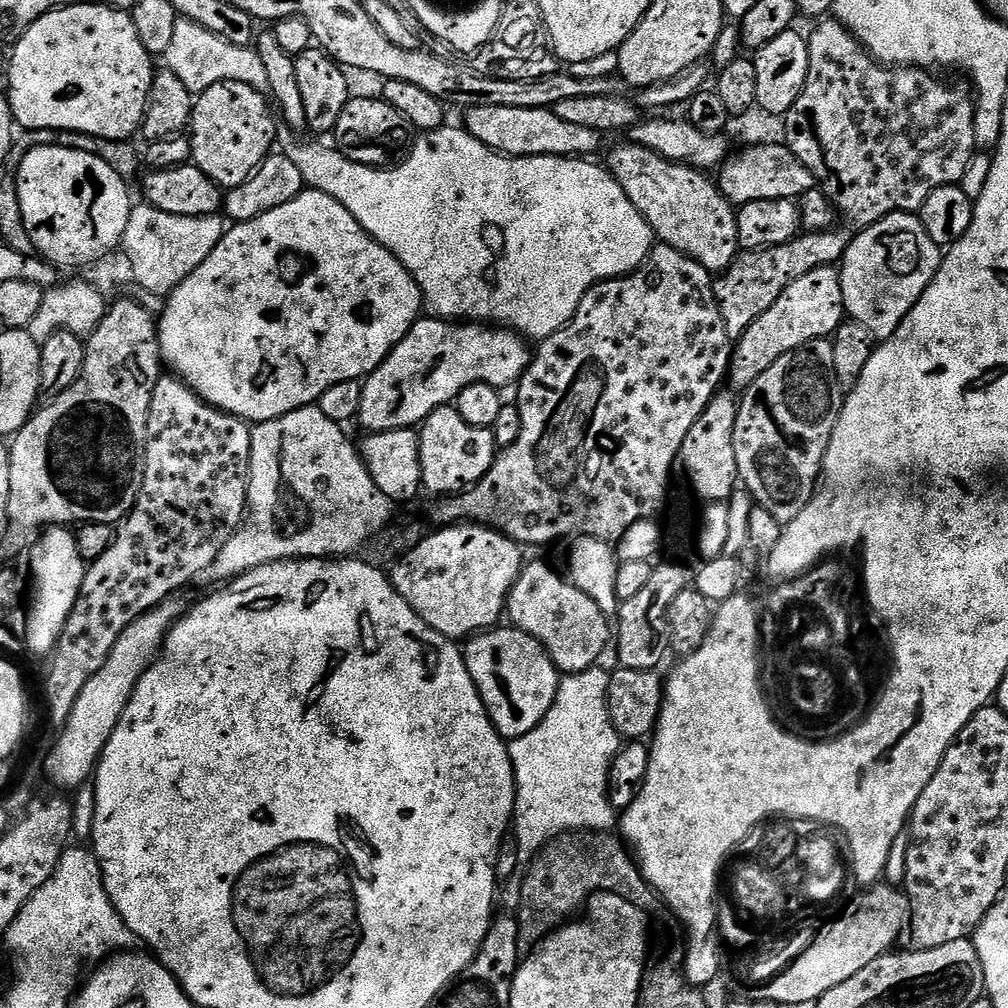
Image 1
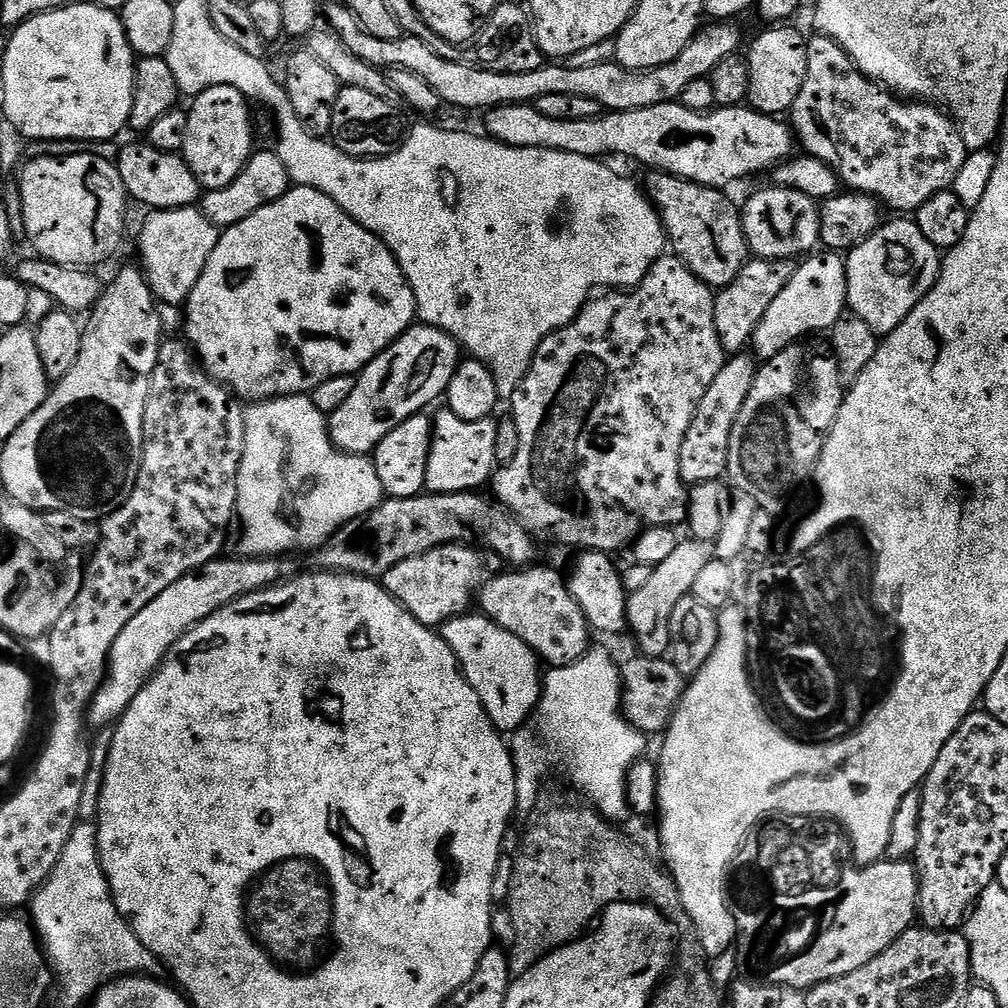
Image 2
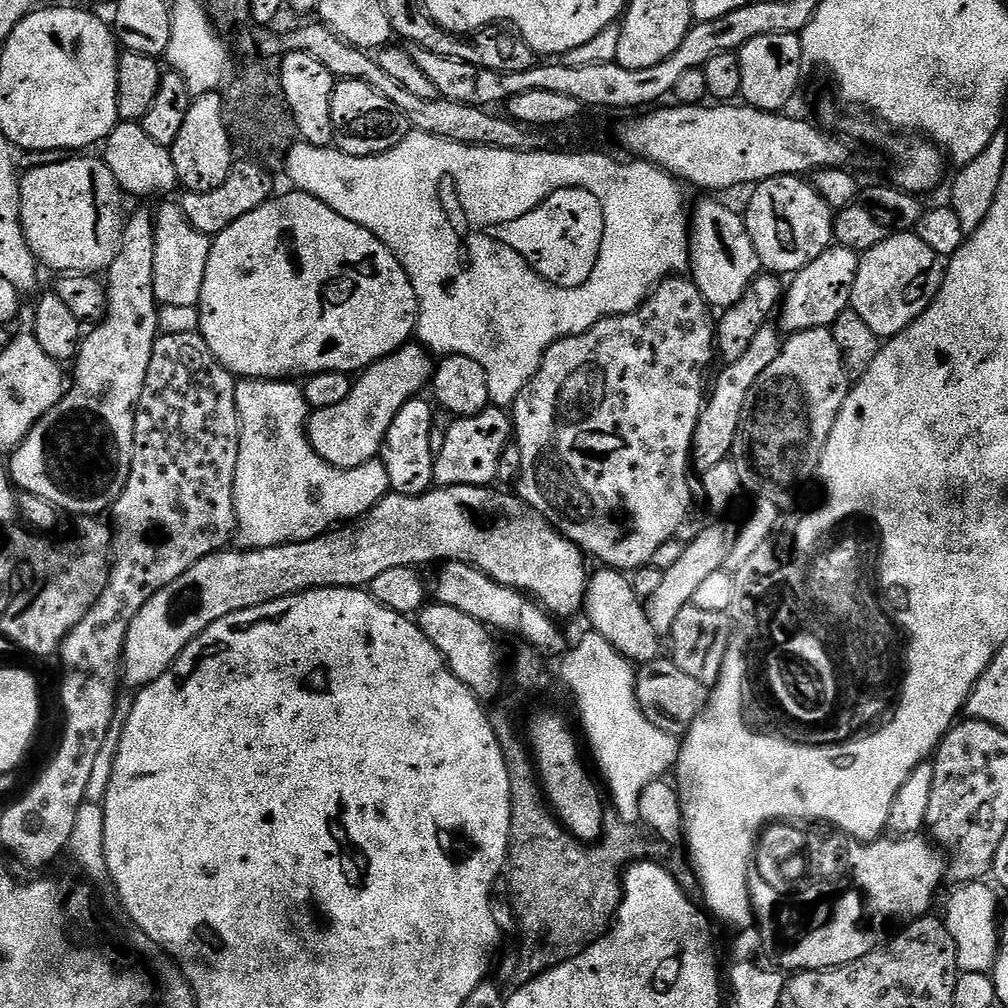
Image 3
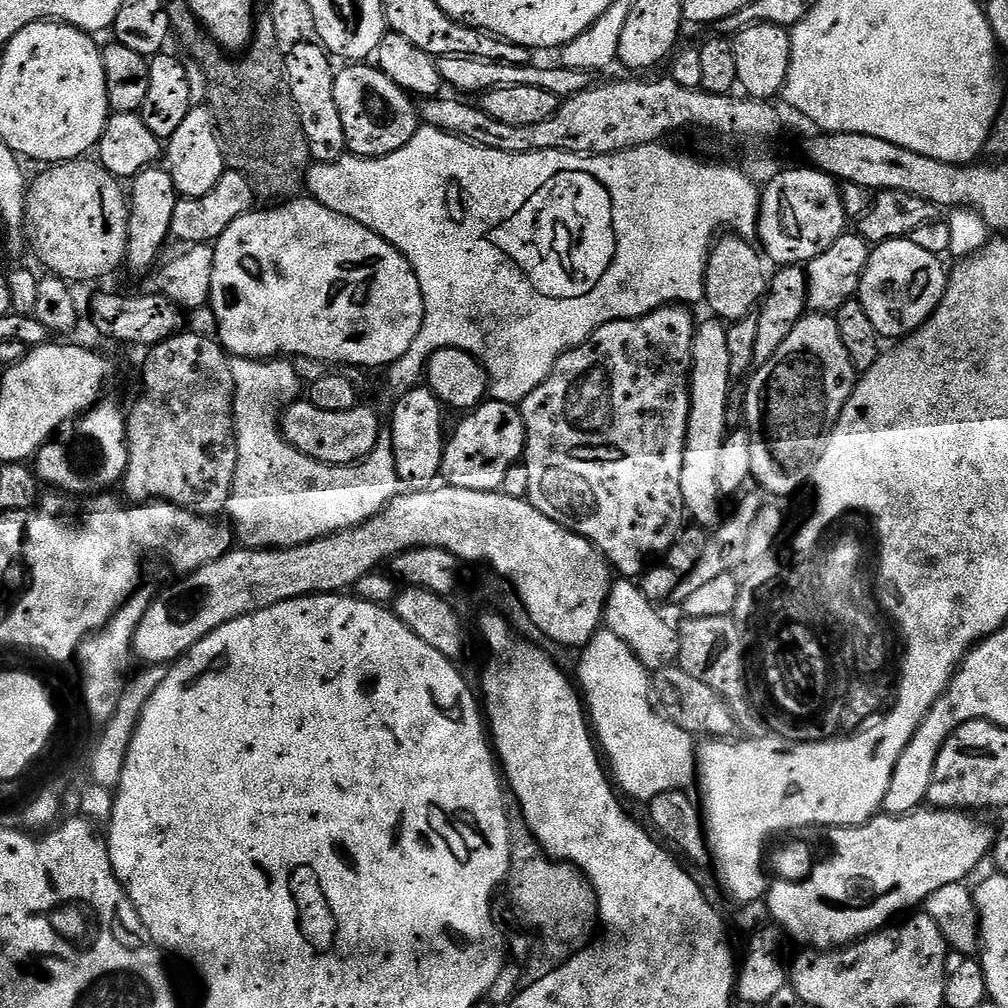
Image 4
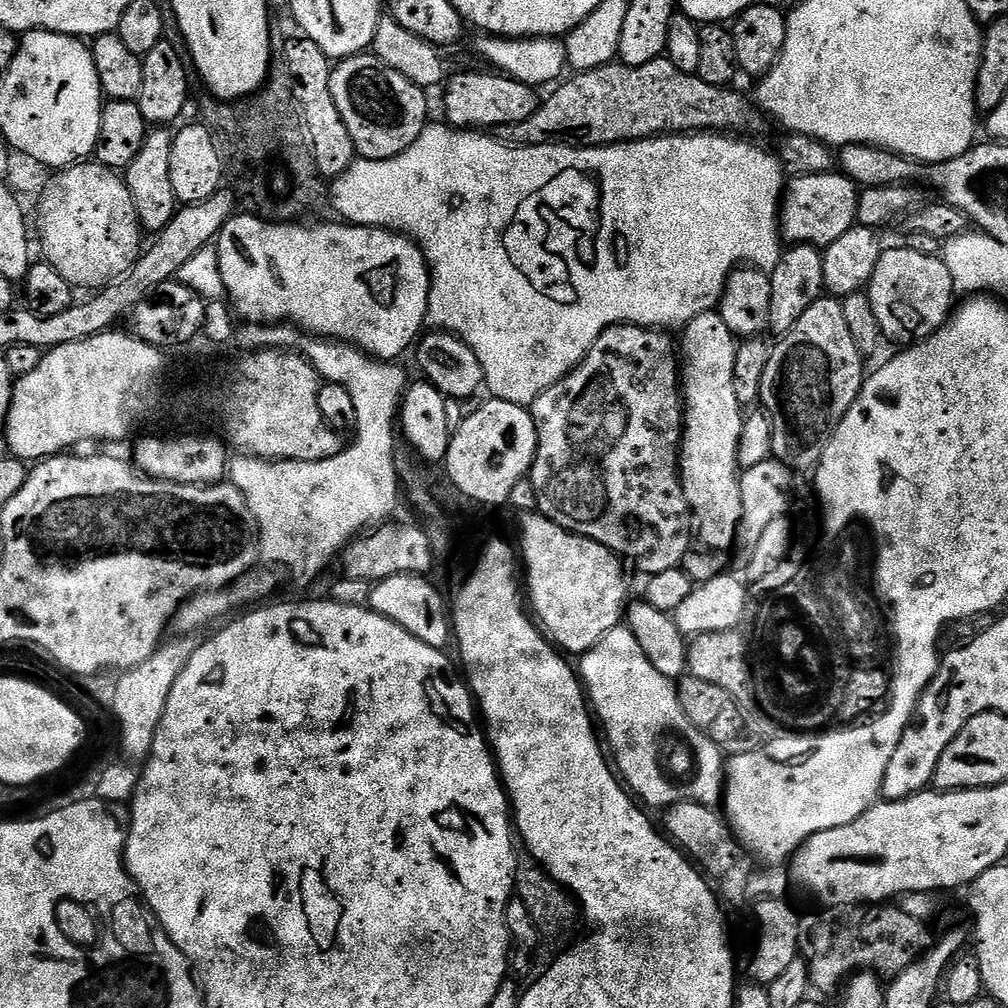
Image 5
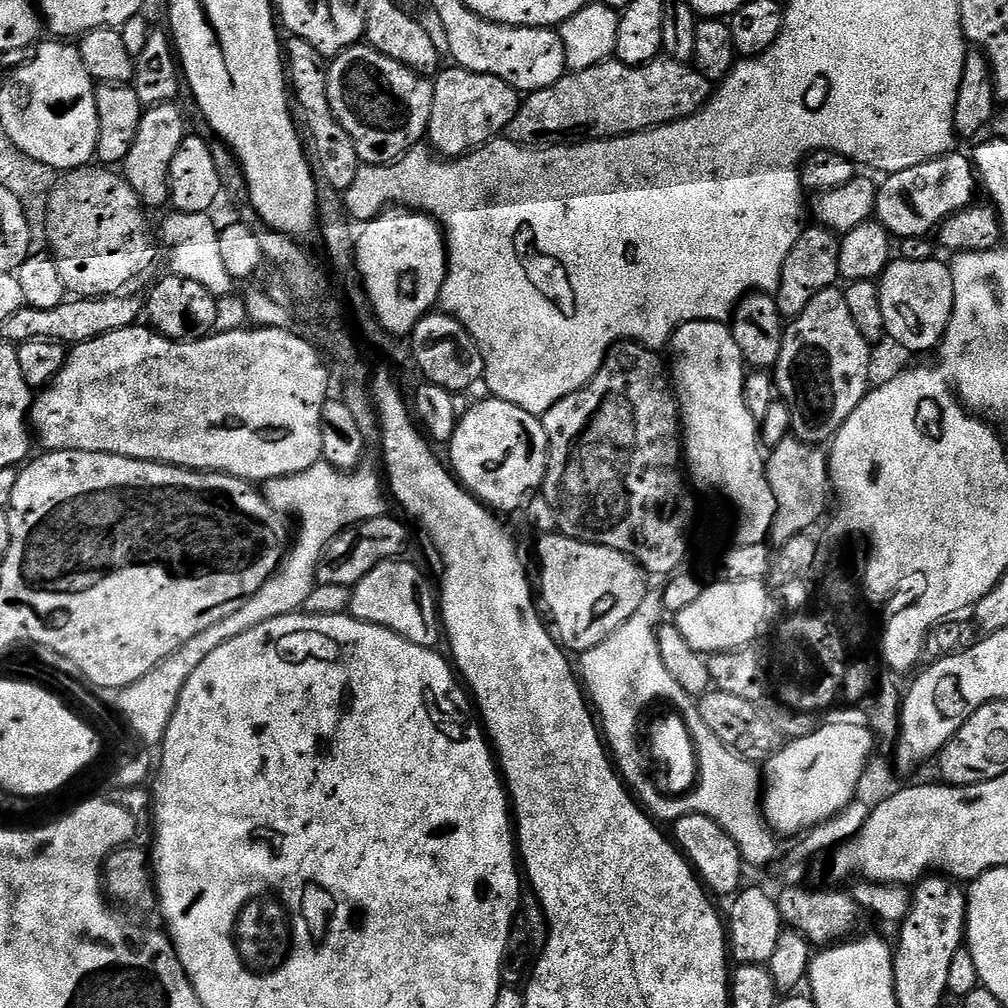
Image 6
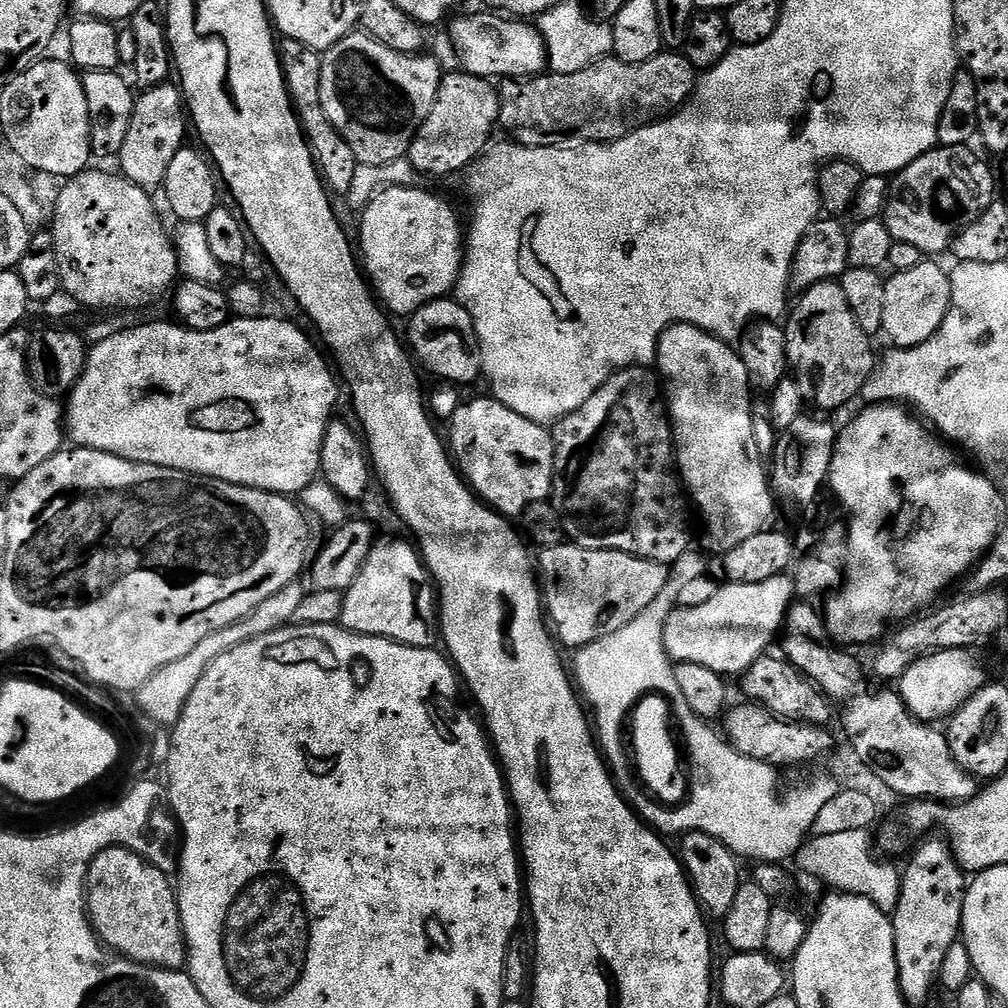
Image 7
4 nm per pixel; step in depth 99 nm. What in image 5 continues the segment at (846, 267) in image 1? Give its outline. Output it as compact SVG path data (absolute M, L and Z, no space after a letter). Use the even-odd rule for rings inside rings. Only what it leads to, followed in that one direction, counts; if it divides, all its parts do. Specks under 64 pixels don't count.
M906 246L900 248L885 247L878 258L878 266L874 266L874 274L866 289L870 298L870 306L874 306L874 315L878 317L878 326L885 337L897 340L900 346L919 344L930 334L934 334L948 321L953 311L952 296L956 292L954 282L950 278L950 270L946 270L940 256L918 254Z

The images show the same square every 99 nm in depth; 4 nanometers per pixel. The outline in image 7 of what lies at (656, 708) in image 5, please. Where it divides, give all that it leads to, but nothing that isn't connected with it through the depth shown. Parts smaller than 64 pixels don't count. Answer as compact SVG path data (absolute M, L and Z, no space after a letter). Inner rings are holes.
M700 550L682 554L682 558L670 565L668 581L662 594L658 594L658 598L654 598L654 602L650 602L650 606L646 606L638 618L626 622L626 626L614 630L614 634L606 634L575 653L574 680L594 717L598 744L605 757L616 756L618 746L622 746L622 709L631 699L645 689L669 693L678 690L676 669L664 645L664 631L670 614L678 607L678 590L682 590L682 586L694 578L709 575L707 559L709 557Z

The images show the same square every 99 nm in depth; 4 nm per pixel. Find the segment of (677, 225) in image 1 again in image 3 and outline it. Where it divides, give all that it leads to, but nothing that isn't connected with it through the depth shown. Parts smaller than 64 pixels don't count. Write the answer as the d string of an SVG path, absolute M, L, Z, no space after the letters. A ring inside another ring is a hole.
M704 198L708 200L700 200L696 204L696 212L694 208L694 215L690 220L690 239L688 241L688 259L690 261L690 279L693 284L698 286L698 290L702 294L702 298L713 309L723 310L734 306L734 302L738 302L738 298L742 298L742 294L746 294L746 290L756 281L757 276L761 275L762 269L760 267L760 259L758 258L758 250L754 250L754 242L750 242L750 234L744 225L743 215L739 211L735 212L732 208L727 208L723 204L723 199L720 198Z

